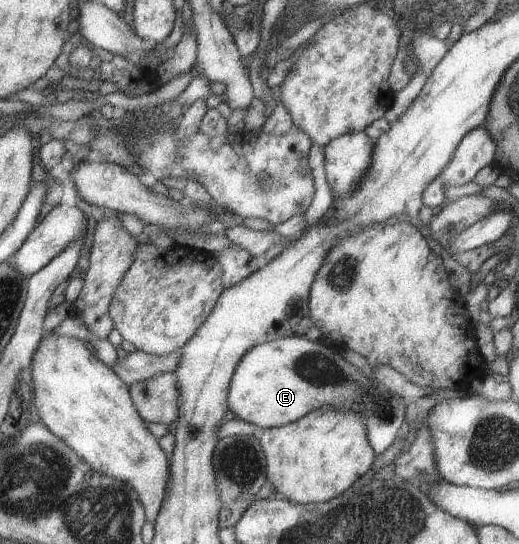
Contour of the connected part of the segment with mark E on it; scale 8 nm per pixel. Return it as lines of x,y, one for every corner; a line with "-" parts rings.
300,336
283,337
250,348
237,363
227,389
232,417
262,429
288,425
323,405
357,411
366,424
366,437
375,455
397,437
407,406
381,383
369,382
336,351

